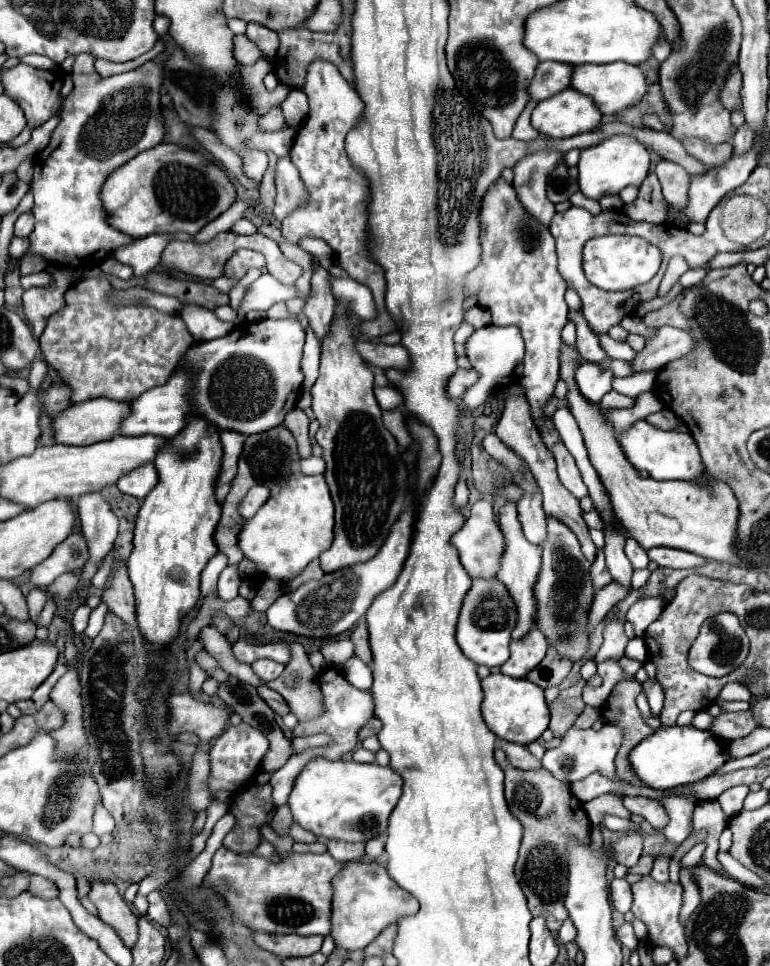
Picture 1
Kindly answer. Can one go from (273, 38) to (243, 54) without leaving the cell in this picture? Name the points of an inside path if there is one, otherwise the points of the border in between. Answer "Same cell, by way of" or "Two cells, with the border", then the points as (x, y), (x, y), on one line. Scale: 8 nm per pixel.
Two cells, with the border (245, 34), (259, 47), (260, 52), (263, 52), (264, 56)

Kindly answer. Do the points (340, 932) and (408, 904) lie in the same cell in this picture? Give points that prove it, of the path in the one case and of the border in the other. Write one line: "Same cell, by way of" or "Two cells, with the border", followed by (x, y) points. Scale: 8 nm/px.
Same cell, by way of (374, 921)

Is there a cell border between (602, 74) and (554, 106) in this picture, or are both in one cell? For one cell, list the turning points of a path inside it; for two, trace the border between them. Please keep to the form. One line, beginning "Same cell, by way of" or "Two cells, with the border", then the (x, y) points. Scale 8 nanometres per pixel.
Two cells, with the border (570, 86), (571, 89), (579, 91), (580, 94), (586, 95), (590, 100), (592, 100), (592, 102), (601, 110), (601, 113), (603, 114)

